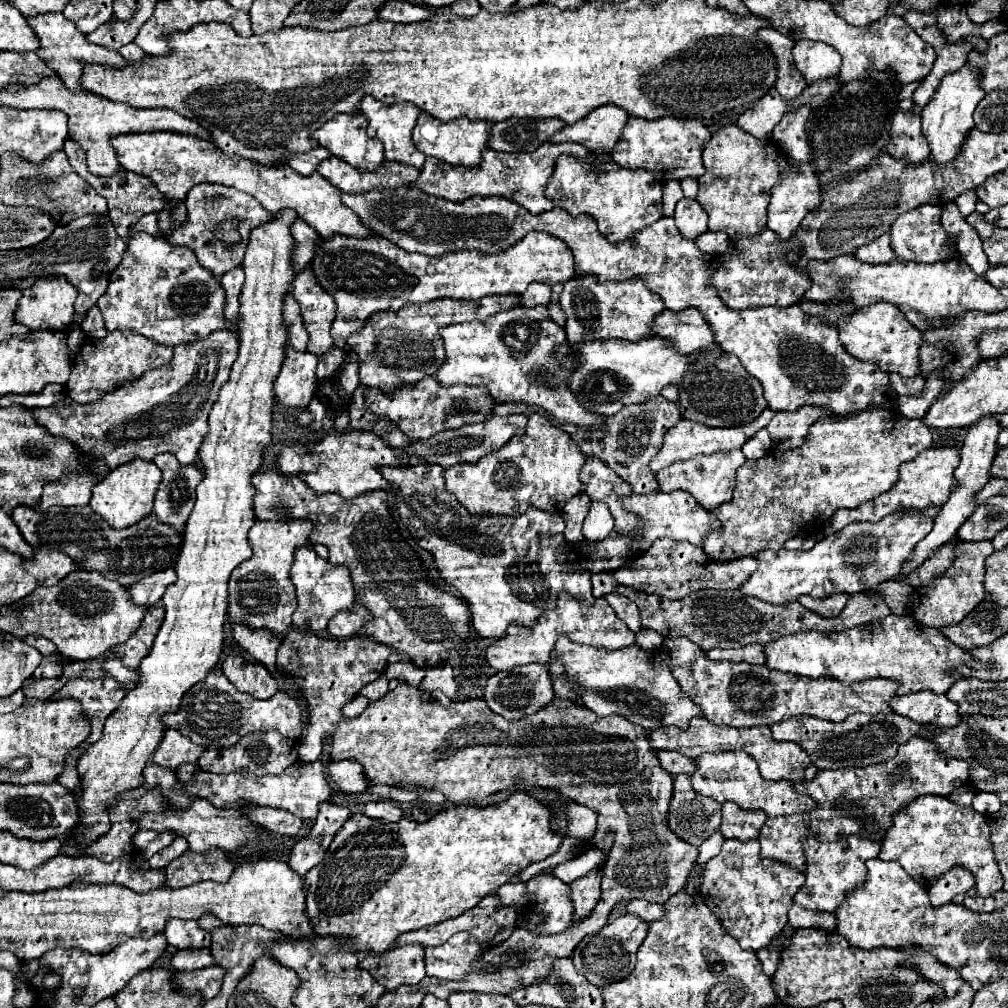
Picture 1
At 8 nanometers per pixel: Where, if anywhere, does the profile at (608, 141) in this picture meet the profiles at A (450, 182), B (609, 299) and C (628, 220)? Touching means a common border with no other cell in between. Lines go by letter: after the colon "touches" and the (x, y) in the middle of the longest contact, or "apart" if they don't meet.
A: touches (574, 142)
B: apart
C: touches (602, 151)

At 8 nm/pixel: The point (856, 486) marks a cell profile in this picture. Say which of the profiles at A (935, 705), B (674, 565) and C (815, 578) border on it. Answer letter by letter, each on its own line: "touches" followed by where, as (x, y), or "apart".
A: apart
B: touches (705, 553)
C: touches (768, 550)

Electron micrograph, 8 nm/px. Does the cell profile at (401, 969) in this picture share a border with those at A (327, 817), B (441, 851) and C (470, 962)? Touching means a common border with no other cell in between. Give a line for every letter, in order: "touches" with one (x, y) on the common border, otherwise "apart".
A: apart
B: touches (382, 952)
C: touches (424, 960)

